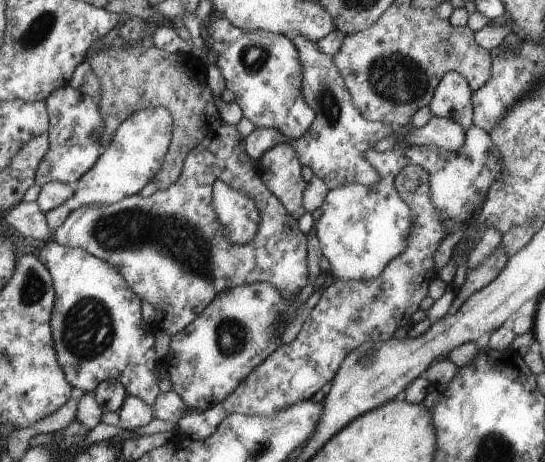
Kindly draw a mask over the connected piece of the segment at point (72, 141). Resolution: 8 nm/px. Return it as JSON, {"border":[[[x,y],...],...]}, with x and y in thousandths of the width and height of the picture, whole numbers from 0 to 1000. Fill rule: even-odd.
{"border":[[[128,184],[103,195],[81,219],[92,251],[92,279],[86,284],[94,323],[66,368],[64,398],[81,403],[95,392],[128,398],[145,392],[169,359],[176,357],[196,314],[183,312],[180,281],[187,251],[172,212],[150,203]]]}

